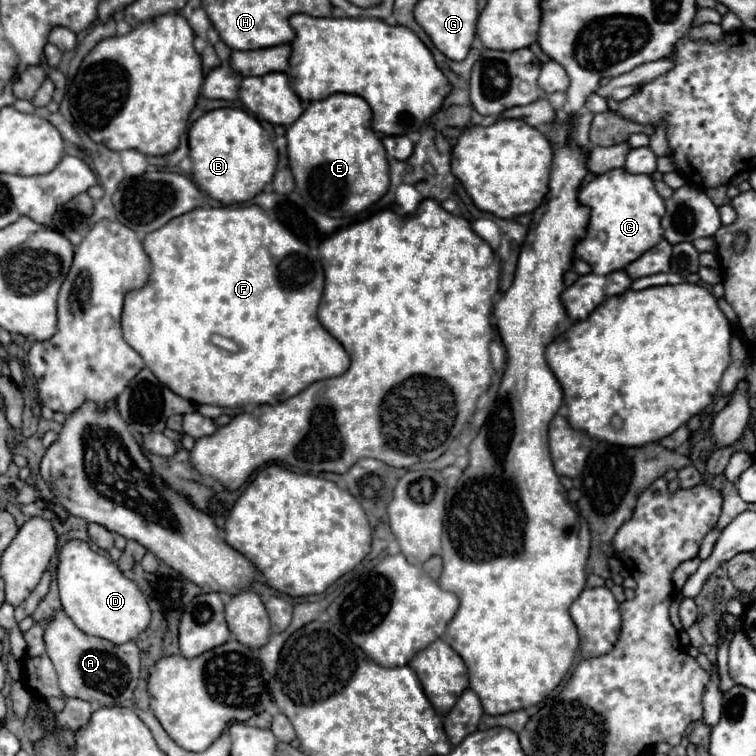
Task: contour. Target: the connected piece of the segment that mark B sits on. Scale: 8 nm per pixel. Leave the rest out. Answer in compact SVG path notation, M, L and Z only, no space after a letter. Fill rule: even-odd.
M219 108L203 114L189 128L192 180L211 198L223 204L239 204L255 198L271 180L277 166L277 150L259 120L239 108Z

